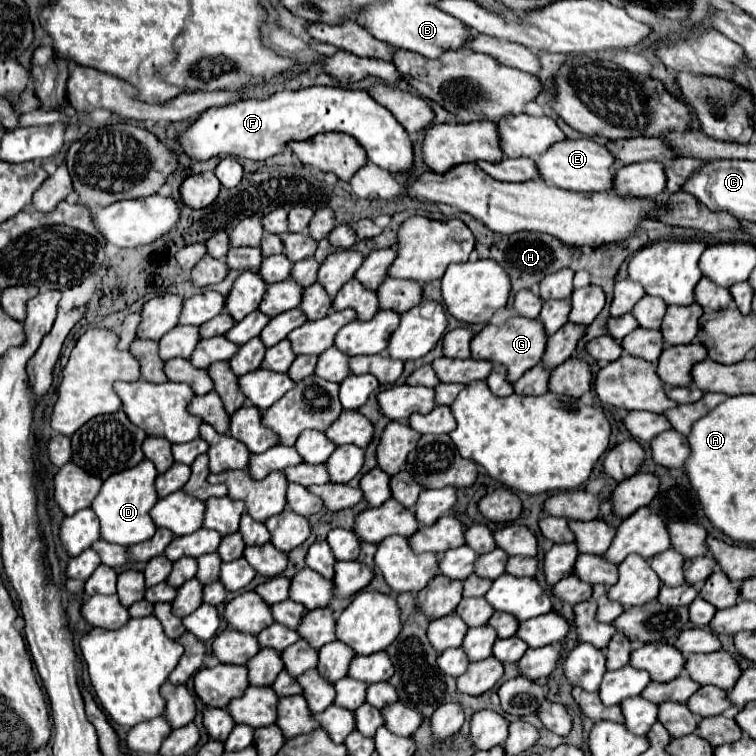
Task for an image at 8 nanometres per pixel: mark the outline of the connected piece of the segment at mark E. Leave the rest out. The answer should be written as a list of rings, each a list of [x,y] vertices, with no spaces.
[[[565,139],[561,143],[555,143],[549,147],[545,153],[541,153],[535,161],[537,167],[537,179],[545,181],[547,185],[555,185],[559,189],[567,191],[581,191],[581,193],[591,193],[591,191],[609,191],[613,187],[613,165],[615,159],[611,151],[603,145],[599,145],[593,139]]]

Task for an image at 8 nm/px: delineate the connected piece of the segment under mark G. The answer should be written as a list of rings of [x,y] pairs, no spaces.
[[[509,317],[503,325],[487,325],[477,337],[471,341],[471,357],[487,359],[493,363],[501,363],[507,367],[507,379],[515,383],[525,371],[539,365],[547,347],[545,325],[539,319],[525,319],[525,317]]]

